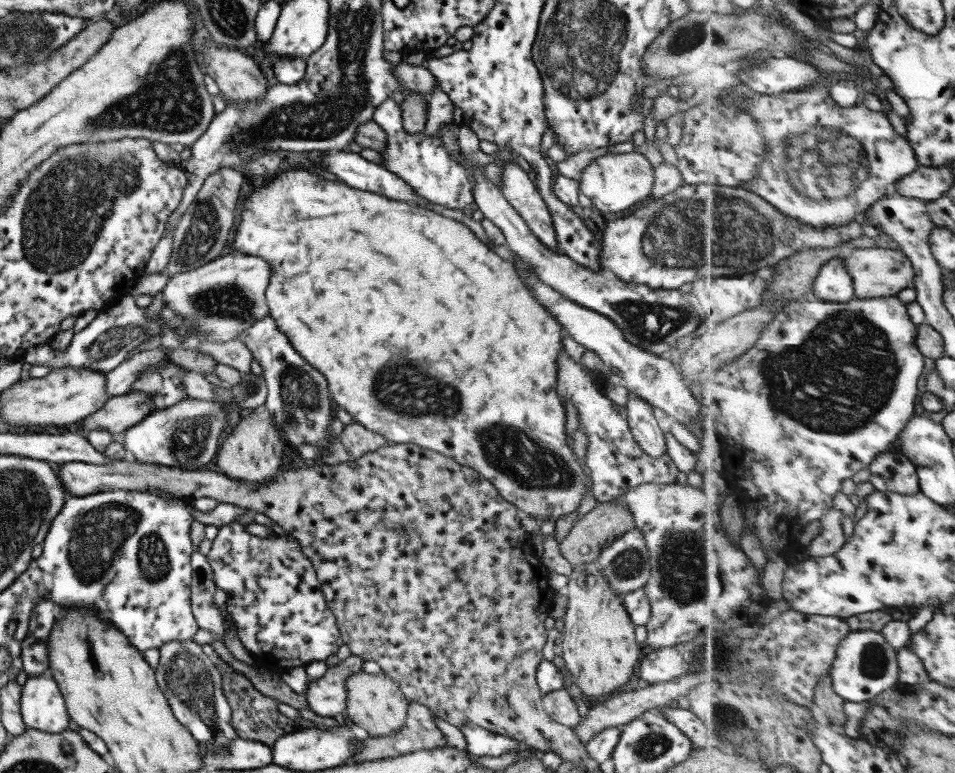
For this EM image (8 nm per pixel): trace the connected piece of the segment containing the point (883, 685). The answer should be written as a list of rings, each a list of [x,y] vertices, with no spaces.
[[[875,630],[853,631],[837,650],[837,658],[830,674],[833,688],[849,702],[874,700],[881,692],[901,685],[899,680],[899,649],[895,648],[882,632]]]

